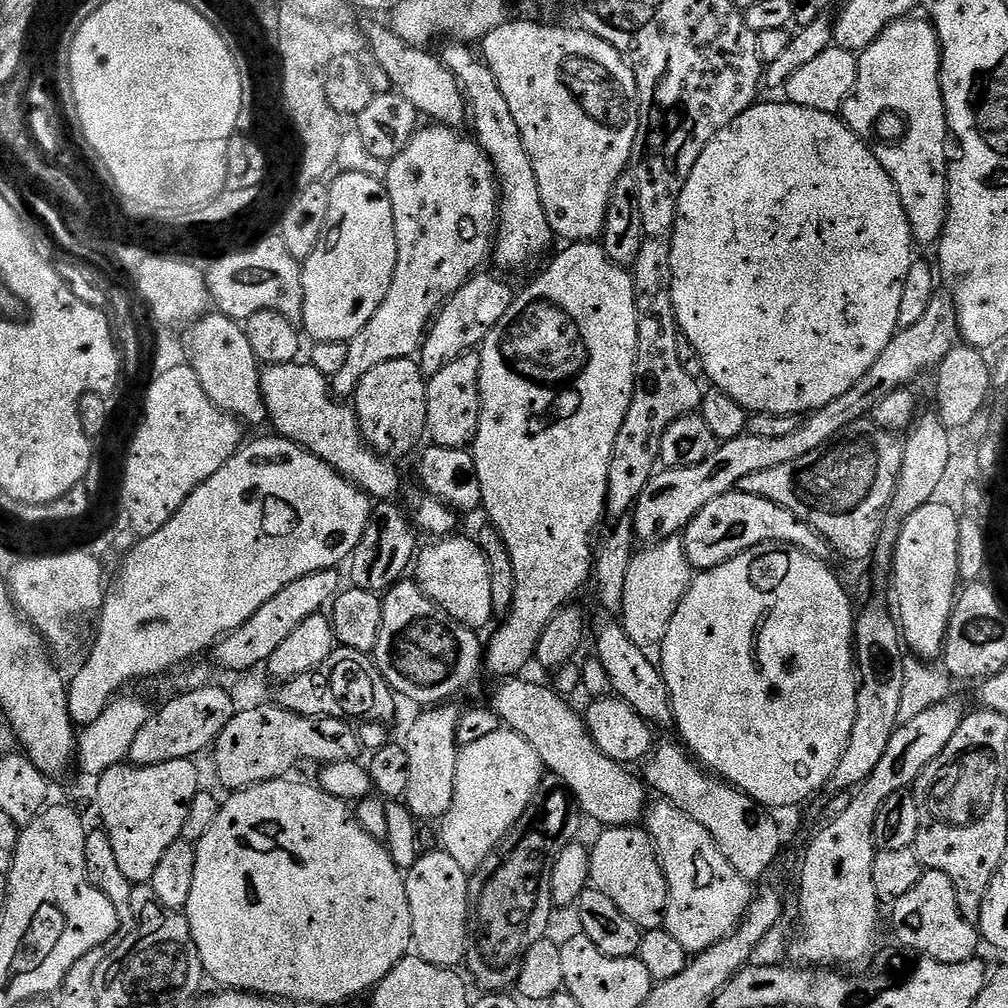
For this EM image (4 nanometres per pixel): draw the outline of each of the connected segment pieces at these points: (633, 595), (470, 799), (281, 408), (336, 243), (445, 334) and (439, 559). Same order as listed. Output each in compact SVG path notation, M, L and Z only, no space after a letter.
M683 539L664 540L637 551L626 574L626 594L622 598L624 632L634 646L645 650L655 649L670 630L670 618L692 585L694 569L684 553Z
M501 730L494 734L487 735L486 738L479 739L470 746L461 748L458 754L458 766L454 774L454 802L450 802L450 810L444 815L444 819L439 821L440 840L443 851L450 854L450 858L454 858L454 862L458 862L458 866L462 866L462 870L469 874L475 874L480 871L484 865L484 861L496 851L496 847L500 845L500 841L508 835L508 831L520 821L524 816L524 812L532 804L532 800L536 797L536 791L540 788L540 781L545 779L546 769L543 762L538 758L538 754L534 750L534 746L530 746L530 742L526 742L526 738L522 738L511 730Z
M293 362L290 364L270 364L260 373L260 385L264 395L264 405L268 411L268 420L273 424L275 435L283 436L285 440L293 440L303 448L313 452L319 460L328 463L335 472L355 484L357 488L367 492L369 496L380 502L388 502L400 488L400 472L393 461L383 457L364 438L356 413L347 403L341 402L334 395L329 377L324 376L310 362Z
M344 172L336 181L331 181L330 214L326 214L326 226L314 254L302 261L302 294L304 295L304 318L302 332L312 342L342 342L354 339L358 330L374 318L390 282L394 278L398 242L394 230L394 210L390 206L385 181L368 172Z
M477 274L465 282L449 300L444 301L444 307L436 313L418 353L418 363L425 377L430 378L434 374L438 374L438 370L442 370L442 366L450 366L450 362L454 362L459 356L479 349L480 345L484 343L484 339L490 334L490 330L494 330L494 326L498 326L498 318L502 318L502 314L506 314L506 310L510 310L514 299L514 288L511 288L506 281L499 280L499 278L504 279L499 275L496 275L497 277L484 275Z
M461 534L437 539L419 549L414 560L415 583L435 604L442 606L450 618L462 622L467 628L481 630L494 620L490 598L490 566L475 539L467 540Z

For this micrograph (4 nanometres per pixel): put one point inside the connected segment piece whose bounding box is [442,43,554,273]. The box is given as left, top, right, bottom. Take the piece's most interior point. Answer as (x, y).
(523, 233)

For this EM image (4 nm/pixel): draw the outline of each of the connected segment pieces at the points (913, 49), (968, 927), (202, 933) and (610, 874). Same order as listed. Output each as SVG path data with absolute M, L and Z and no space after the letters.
M905 18L896 20L886 30L882 30L882 34L878 34L878 38L874 42L870 42L870 46L859 53L856 65L858 66L858 78L856 85L850 95L848 101L845 102L842 109L842 119L861 140L868 143L868 147L872 149L873 154L878 158L878 162L882 162L882 166L886 170L886 174L890 174L890 178L894 182L894 186L898 190L898 198L902 198L902 206L906 210L906 218L910 222L910 230L912 231L912 239L917 245L920 244L924 248L939 245L940 235L944 233L946 226L946 218L948 217L948 170L950 167L950 159L948 160L948 140L950 144L950 133L948 130L948 119L946 118L946 110L944 109L944 99L942 98L942 86L940 85L940 39L936 33L935 24L927 19L916 20L917 18Z
M925 871L918 886L902 894L891 908L892 928L909 953L929 956L943 964L957 964L973 959L977 955L976 947L981 947L977 925L962 914L954 894L954 882L950 882L946 874Z
M293 778L267 780L253 784L250 788L233 791L229 800L220 806L214 826L206 830L201 840L195 841L194 887L190 889L190 902L186 902L183 913L188 918L190 934L198 954L202 958L205 977L220 988L237 988L243 992L257 992L263 996L279 996L282 1000L300 1004L340 1004L351 996L371 993L376 985L390 974L409 955L413 947L410 898L406 898L405 873L391 860L391 854L356 821L349 801L332 797L322 787L299 784Z
M629 826L626 828L605 827L604 832L593 844L590 844L590 884L606 898L614 901L614 906L630 918L640 929L663 928L664 916L668 912L668 883L660 865L658 849L651 835L643 832L643 827Z

